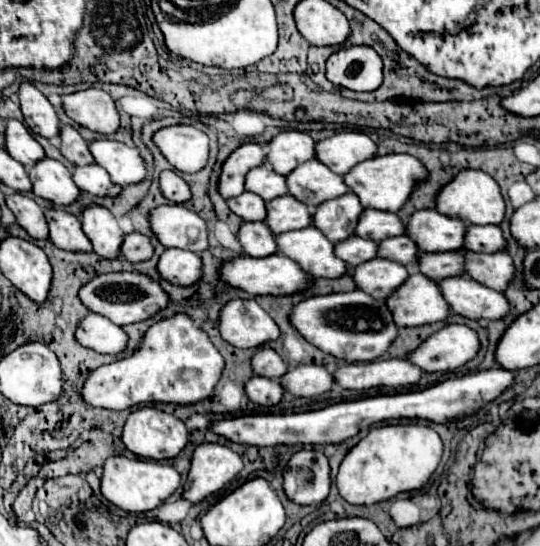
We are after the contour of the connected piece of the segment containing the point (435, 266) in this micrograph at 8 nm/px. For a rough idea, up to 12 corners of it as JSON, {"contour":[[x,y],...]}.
{"contour":[[463,248],[421,252],[417,268],[431,280],[463,274]]}

